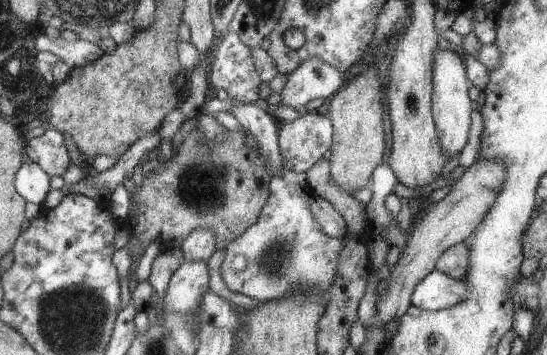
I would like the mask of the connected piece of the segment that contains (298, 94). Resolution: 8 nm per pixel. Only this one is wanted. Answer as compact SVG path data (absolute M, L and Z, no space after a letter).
M307 58L293 74L287 76L287 82L279 93L280 102L285 107L297 110L317 98L333 96L348 81L348 77L317 60Z

